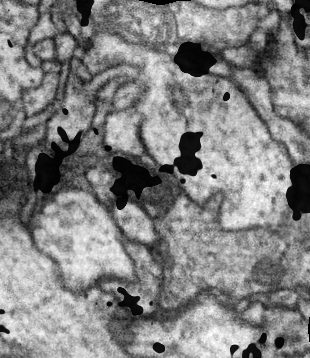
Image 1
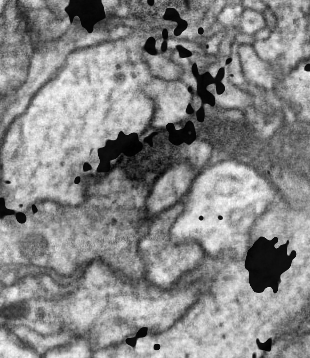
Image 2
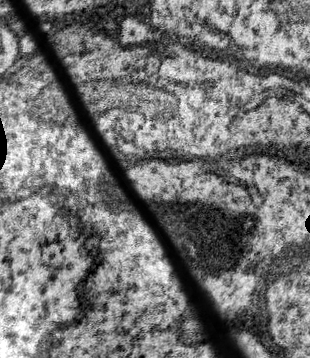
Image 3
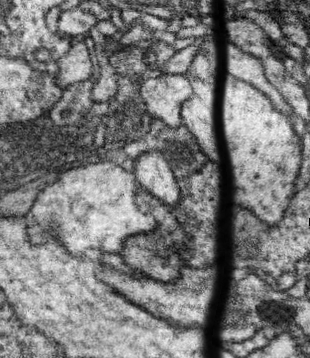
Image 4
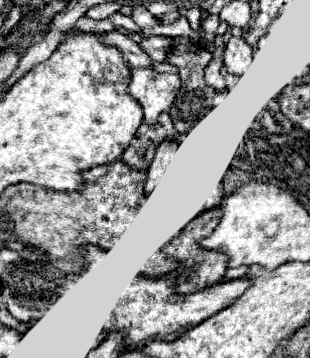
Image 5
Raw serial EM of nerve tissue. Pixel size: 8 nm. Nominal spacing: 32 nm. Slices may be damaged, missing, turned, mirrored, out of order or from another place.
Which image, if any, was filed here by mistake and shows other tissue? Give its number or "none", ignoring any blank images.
3

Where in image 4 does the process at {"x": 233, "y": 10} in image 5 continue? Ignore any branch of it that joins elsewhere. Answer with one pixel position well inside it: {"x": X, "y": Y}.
{"x": 75, "y": 22}

